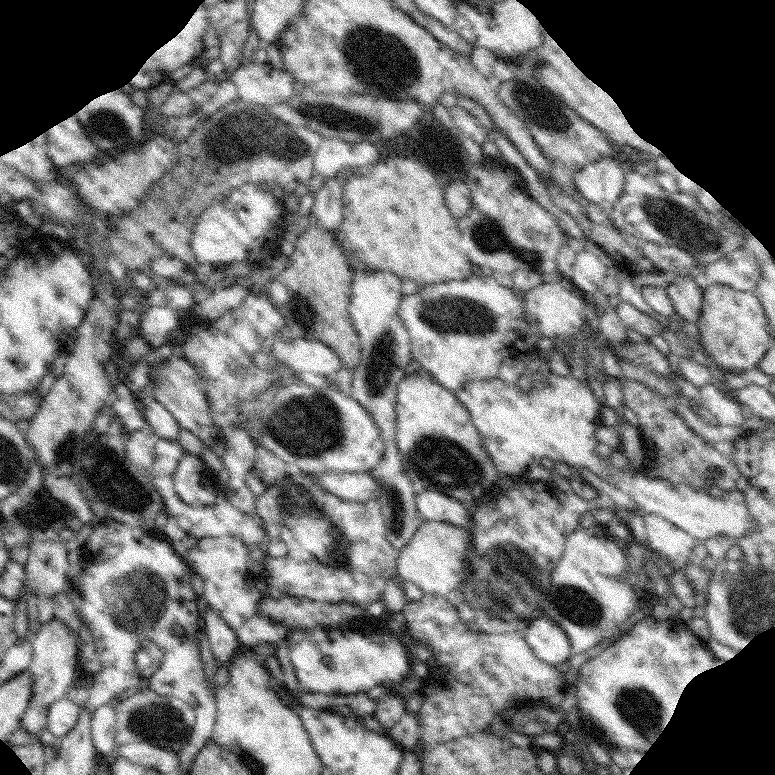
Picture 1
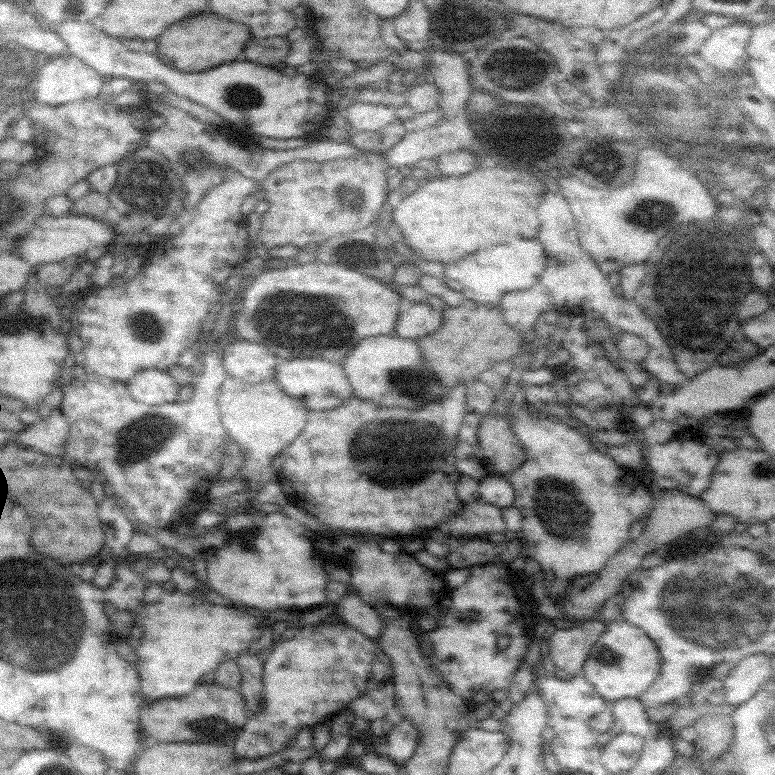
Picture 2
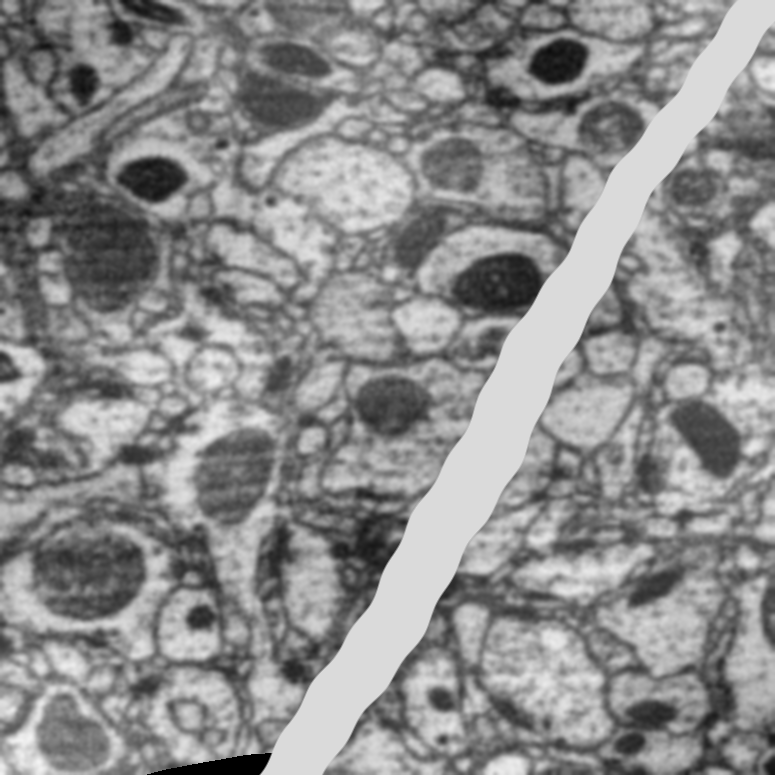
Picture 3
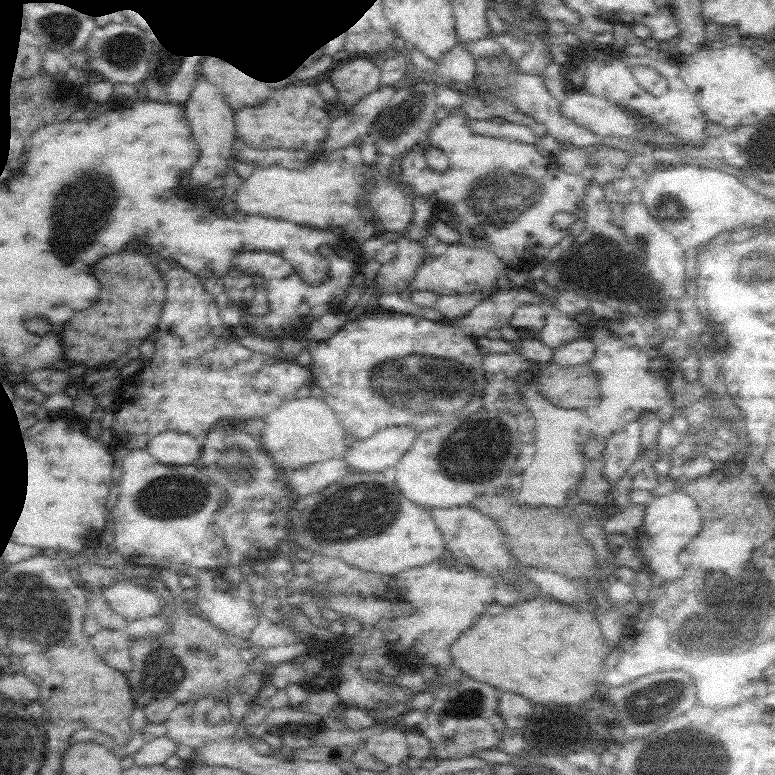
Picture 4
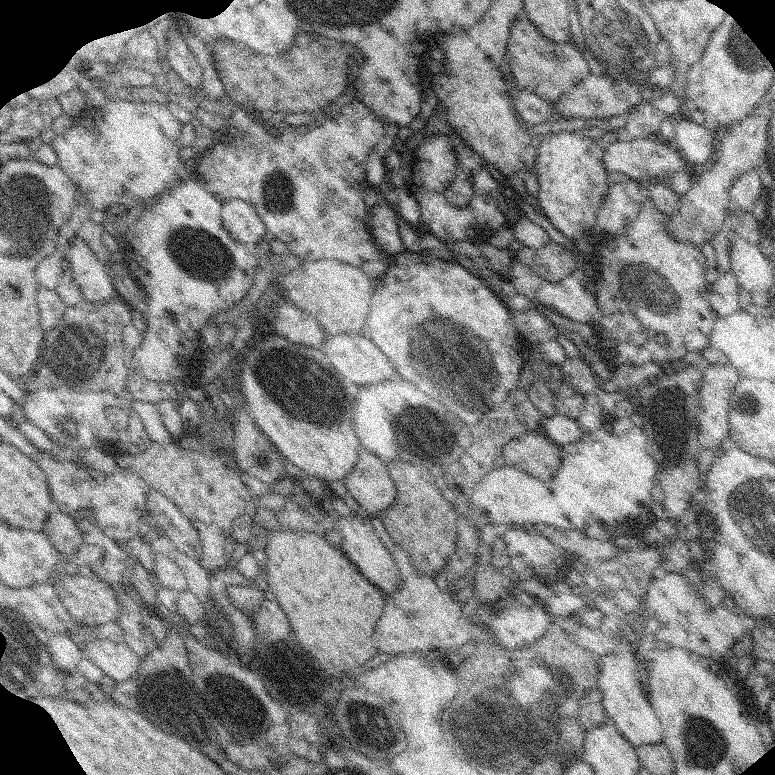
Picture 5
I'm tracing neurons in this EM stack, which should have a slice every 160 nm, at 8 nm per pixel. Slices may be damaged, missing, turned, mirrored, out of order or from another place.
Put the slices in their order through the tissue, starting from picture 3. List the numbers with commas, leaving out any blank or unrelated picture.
3, 2, 5, 4, 1

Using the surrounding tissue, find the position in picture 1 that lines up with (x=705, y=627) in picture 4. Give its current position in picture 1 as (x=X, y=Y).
(x=269, y=143)

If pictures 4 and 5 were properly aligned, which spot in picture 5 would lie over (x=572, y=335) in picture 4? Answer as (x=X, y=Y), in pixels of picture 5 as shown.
(x=589, y=429)

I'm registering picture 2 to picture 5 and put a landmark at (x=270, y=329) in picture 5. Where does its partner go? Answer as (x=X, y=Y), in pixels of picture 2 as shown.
(x=248, y=336)

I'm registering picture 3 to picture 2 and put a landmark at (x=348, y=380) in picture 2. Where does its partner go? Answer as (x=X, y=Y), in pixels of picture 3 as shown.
(x=449, y=338)

